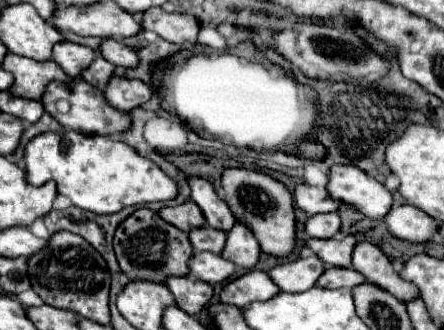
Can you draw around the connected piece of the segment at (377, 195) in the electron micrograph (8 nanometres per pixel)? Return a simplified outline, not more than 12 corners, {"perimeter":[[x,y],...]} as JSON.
{"perimeter":[[335,163],[327,191],[371,219],[393,205],[391,193],[359,167]]}

